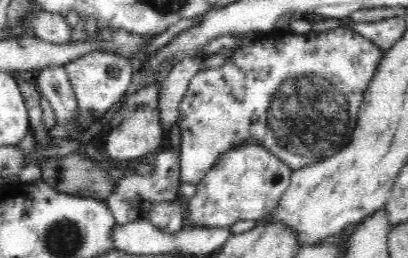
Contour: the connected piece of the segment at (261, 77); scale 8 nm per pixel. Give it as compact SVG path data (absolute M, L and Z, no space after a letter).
M341 26L336 29L311 31L309 34L288 32L285 36L269 38L269 40L263 40L263 42L257 40L257 44L251 42L249 45L239 47L231 54L231 58L226 58L222 66L202 68L190 80L187 92L180 99L177 122L181 134L181 178L179 178L179 181L183 184L192 183L197 185L219 157L225 156L229 150L239 148L243 144L259 144L268 152L275 154L277 159L283 161L287 168L293 171L315 164L317 155L301 156L301 154L295 154L295 151L277 144L275 134L267 124L267 112L269 112L269 104L273 100L273 92L277 92L279 86L289 76L299 74L301 70L303 70L303 74L307 74L309 70L317 70L315 74L329 80L335 88L345 90L345 98L347 98L347 104L349 104L349 118L351 118L351 122L355 122L358 110L361 108L363 93L366 92L367 85L373 80L375 72L379 70L382 56L383 51L373 41L359 35L349 27Z

